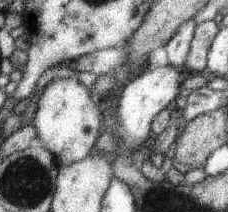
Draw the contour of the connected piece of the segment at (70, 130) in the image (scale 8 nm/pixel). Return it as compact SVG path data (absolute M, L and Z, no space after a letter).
M56 78L50 82L42 90L40 98L36 100L36 112L32 118L31 126L36 132L37 143L44 150L48 150L52 154L53 161L59 166L68 166L72 162L86 158L92 154L94 150L93 144L96 142L99 132L102 130L102 114L96 104L90 100L90 89L82 86L80 82L76 82L73 78Z

